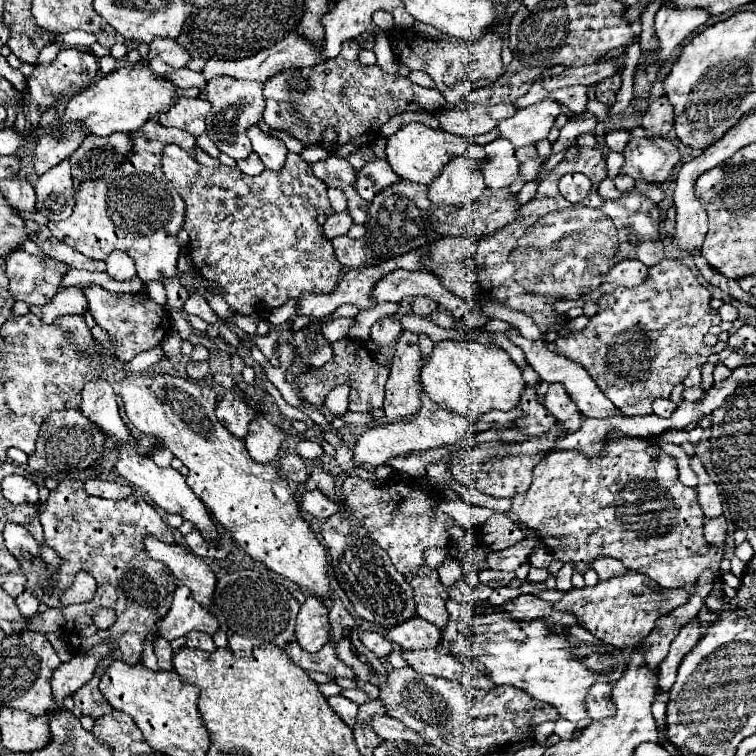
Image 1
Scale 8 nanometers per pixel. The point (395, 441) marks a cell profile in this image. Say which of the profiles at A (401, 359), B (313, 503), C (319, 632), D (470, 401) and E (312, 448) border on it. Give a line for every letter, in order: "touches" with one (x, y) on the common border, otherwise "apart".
A: touches (410, 415)
B: apart
C: apart
D: touches (446, 408)
E: apart

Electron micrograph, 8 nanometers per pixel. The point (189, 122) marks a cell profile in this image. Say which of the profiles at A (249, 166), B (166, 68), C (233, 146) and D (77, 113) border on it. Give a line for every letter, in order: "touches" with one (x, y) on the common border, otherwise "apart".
A: apart
B: apart
C: touches (207, 112)
D: touches (170, 105)

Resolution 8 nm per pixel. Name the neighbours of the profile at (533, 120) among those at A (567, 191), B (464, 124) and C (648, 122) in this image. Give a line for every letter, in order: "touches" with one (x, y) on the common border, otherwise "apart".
A: apart
B: touches (505, 118)
C: apart

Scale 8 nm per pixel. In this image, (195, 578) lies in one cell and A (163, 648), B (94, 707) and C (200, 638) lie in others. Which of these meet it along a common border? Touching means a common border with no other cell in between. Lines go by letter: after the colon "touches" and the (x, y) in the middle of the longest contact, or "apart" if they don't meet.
A: apart
B: touches (156, 559)
C: apart

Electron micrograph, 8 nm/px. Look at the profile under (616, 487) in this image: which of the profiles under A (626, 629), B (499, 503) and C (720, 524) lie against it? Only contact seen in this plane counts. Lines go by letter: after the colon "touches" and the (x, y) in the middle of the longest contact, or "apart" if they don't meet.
A: touches (657, 582)
B: touches (518, 494)
C: touches (710, 543)

